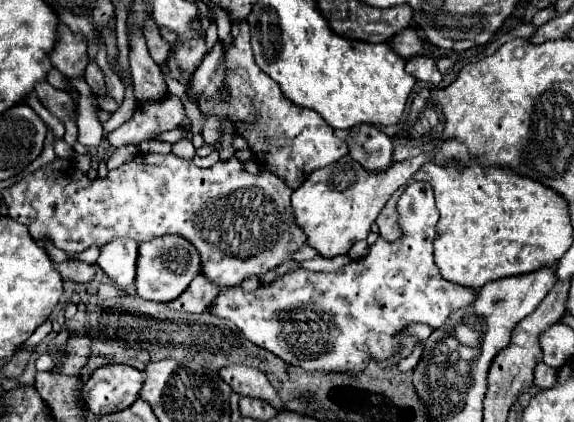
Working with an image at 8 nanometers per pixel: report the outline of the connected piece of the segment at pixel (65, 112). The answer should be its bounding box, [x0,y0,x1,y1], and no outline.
[35,81,77,145]

